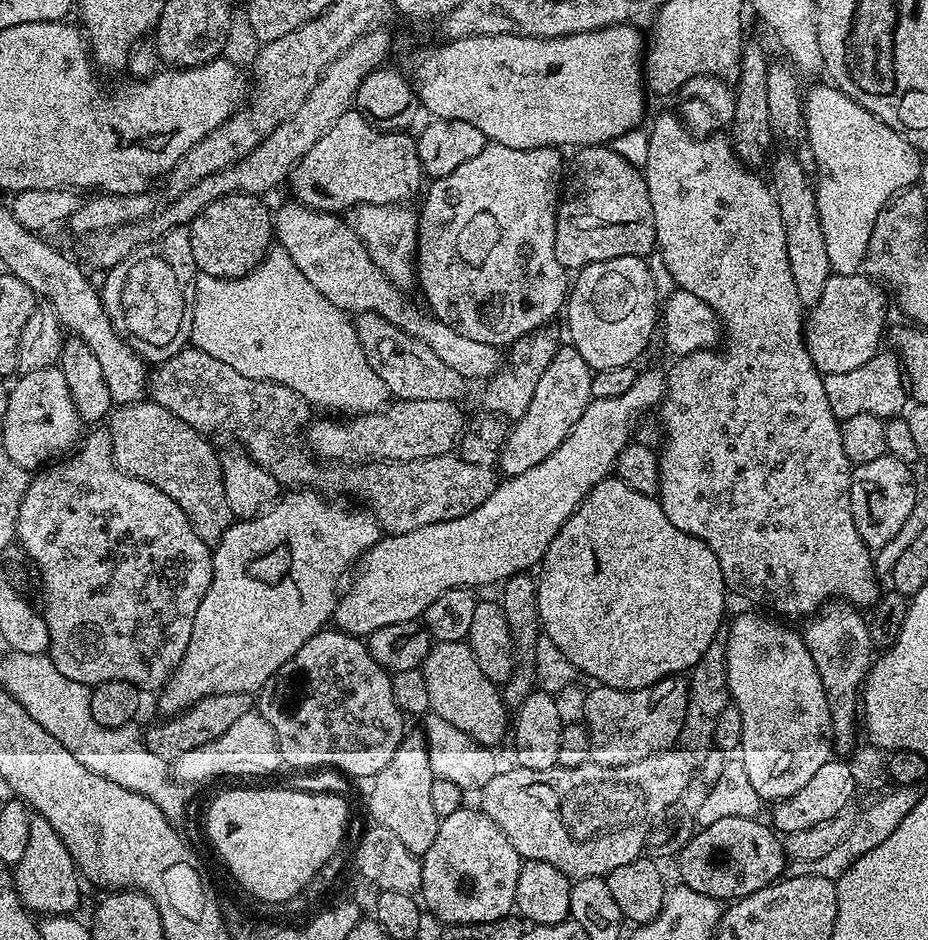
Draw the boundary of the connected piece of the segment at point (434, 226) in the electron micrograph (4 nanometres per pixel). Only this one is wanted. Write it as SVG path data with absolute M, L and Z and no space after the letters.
M491 142L485 143L484 149L479 152L474 158L470 158L470 162L462 162L462 166L458 166L458 170L454 170L454 174L443 176L437 180L432 180L429 183L428 193L427 188L423 193L424 205L418 208L418 276L422 281L424 279L424 292L428 295L427 311L431 313L435 319L441 320L446 326L450 326L450 330L454 330L458 334L462 334L462 338L470 338L470 342L486 342L490 346L503 349L505 346L511 346L515 340L522 338L526 334L530 334L534 330L551 325L552 319L556 315L561 315L562 309L565 307L568 293L570 291L570 280L566 275L566 269L558 262L558 254L554 254L554 234L556 233L556 209L562 199L562 168L560 172L560 156L556 148L535 148L534 150L514 150L510 146L502 146Z

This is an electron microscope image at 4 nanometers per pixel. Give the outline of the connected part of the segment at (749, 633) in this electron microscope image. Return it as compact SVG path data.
M744 612L741 616L736 616L727 625L728 640L723 641L726 650L726 682L728 683L728 694L731 703L742 714L742 742L738 749L738 759L746 766L746 775L750 778L754 790L760 795L761 801L775 802L778 800L789 800L794 794L798 794L798 790L802 790L802 786L806 786L806 782L810 782L810 778L814 778L814 774L818 774L821 766L826 766L828 760L833 759L834 745L832 742L832 723L830 722L830 710L826 702L826 690L822 690L822 678L818 678L818 666L814 666L814 658L810 658L810 650L806 650L806 642L803 635L799 631L796 632L792 628L787 628L779 619L773 618L771 615L759 616L756 612Z

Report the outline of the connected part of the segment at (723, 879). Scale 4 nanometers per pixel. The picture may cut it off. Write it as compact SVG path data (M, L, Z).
M747 816L721 818L719 822L703 825L678 854L679 883L721 902L740 900L776 883L786 872L784 842L767 823L758 821Z

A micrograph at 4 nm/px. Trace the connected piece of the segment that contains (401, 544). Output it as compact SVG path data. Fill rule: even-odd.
M648 368L637 375L634 386L630 386L626 394L618 398L589 400L586 410L582 410L582 418L574 422L574 430L566 434L562 446L558 446L558 450L554 450L550 458L538 462L538 466L526 470L526 474L501 479L490 494L490 498L486 498L482 506L470 510L470 514L446 522L434 522L430 526L422 526L406 534L385 535L360 557L358 567L355 569L356 577L354 572L348 593L346 588L343 595L337 599L334 613L335 627L351 636L366 638L374 630L382 630L382 626L419 621L424 611L435 600L442 598L446 590L455 588L481 590L480 588L486 587L487 584L499 585L519 572L535 569L543 560L550 542L554 542L558 530L562 530L562 526L568 521L570 514L574 514L574 510L586 498L586 494L590 494L590 490L594 490L598 482L607 480L613 475L616 459L633 439L632 419L647 408L655 409L663 401L665 383L666 376L663 371Z

